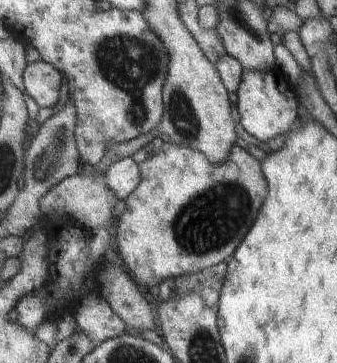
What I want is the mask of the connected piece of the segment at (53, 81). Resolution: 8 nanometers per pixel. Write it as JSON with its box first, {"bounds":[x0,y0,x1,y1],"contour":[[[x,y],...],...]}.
{"bounds":[24,61,63,109],"contour":[[[47,61],[28,63],[24,70],[24,85],[28,95],[35,100],[39,109],[53,109],[59,105],[63,75]]]}

